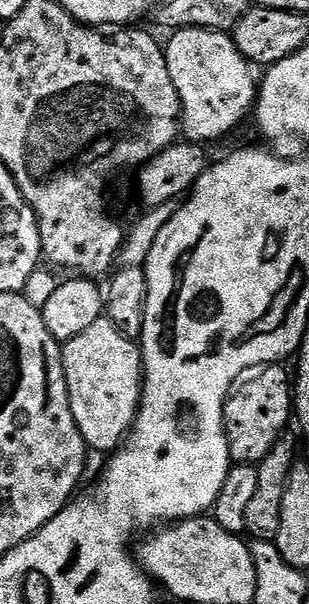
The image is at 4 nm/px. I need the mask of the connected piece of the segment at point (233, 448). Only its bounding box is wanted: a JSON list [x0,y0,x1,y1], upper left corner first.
[224,364,292,463]

